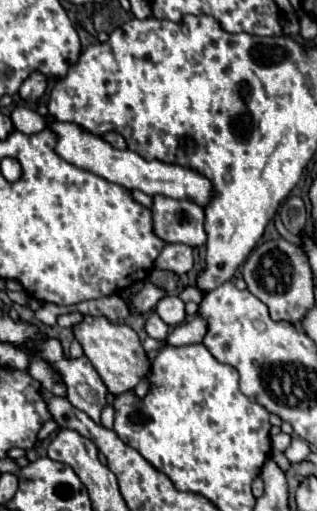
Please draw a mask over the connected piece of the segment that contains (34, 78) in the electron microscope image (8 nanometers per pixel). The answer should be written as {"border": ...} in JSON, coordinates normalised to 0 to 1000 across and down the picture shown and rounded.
{"border":[[[101,141],[63,168],[63,188],[76,200],[114,200],[145,180],[145,168],[151,168],[151,153],[132,141]]]}

